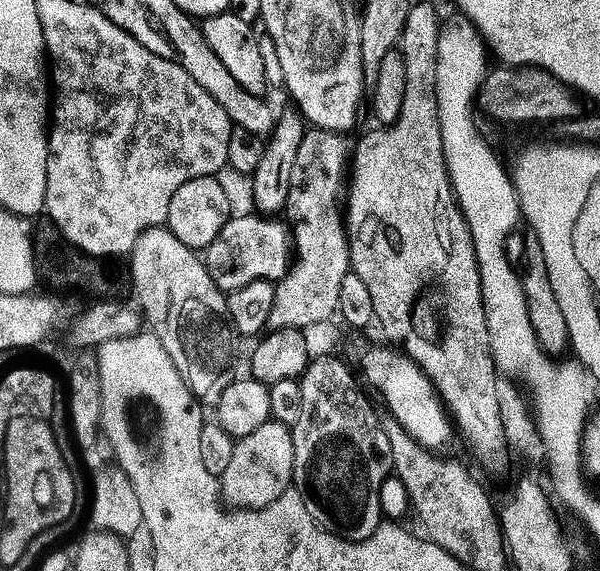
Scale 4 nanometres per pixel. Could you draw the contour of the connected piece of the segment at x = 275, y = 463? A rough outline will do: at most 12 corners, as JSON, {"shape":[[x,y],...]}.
{"shape":[[290,426],[236,442],[221,478],[228,508],[260,511],[292,490]]}

